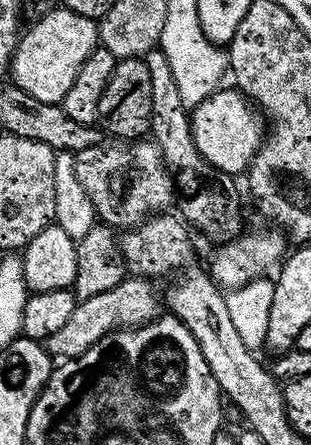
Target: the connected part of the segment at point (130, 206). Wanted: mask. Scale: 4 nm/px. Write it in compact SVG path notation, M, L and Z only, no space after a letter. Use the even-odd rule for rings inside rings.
M112 140L109 143L109 146L101 144L75 151L74 172L78 172L78 180L82 188L86 188L90 204L94 204L97 219L113 228L131 228L149 216L167 211L164 209L171 204L172 198L174 202L174 183L156 143L151 140Z

